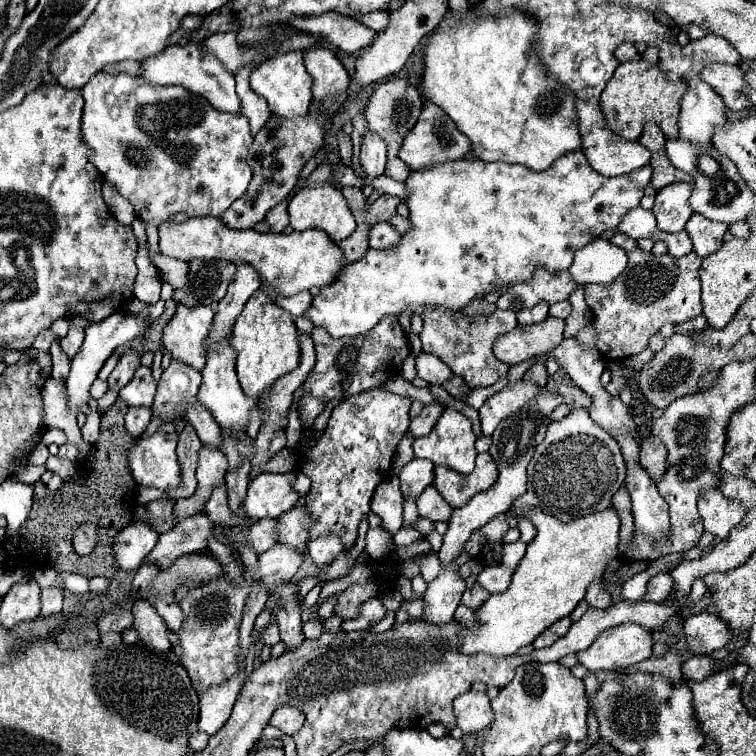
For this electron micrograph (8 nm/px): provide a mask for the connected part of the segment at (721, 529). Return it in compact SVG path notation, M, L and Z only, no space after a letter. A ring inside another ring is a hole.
M708 490L698 498L698 512L706 532L718 538L728 538L730 530L744 518L746 508L736 500L726 498L720 490Z

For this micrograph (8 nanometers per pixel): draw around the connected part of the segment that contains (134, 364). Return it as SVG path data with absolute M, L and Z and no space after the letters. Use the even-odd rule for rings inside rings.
M136 352L122 354L120 360L118 360L118 364L116 364L116 368L108 376L108 388L110 390L124 388L132 380L134 372L138 370L138 366L140 366L140 354L136 354Z

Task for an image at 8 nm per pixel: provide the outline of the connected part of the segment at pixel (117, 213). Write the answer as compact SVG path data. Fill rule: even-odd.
M104 182L104 186L102 186L102 196L104 196L110 212L114 214L114 218L116 218L120 224L130 226L130 224L134 222L136 214L134 214L132 204L128 204L128 200L126 200L124 196L120 196L120 192L116 192L116 188L112 188L112 184Z

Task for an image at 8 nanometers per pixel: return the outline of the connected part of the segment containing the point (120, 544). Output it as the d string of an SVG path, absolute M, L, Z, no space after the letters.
M132 522L114 536L114 558L122 570L136 570L158 542L158 532L144 522Z

